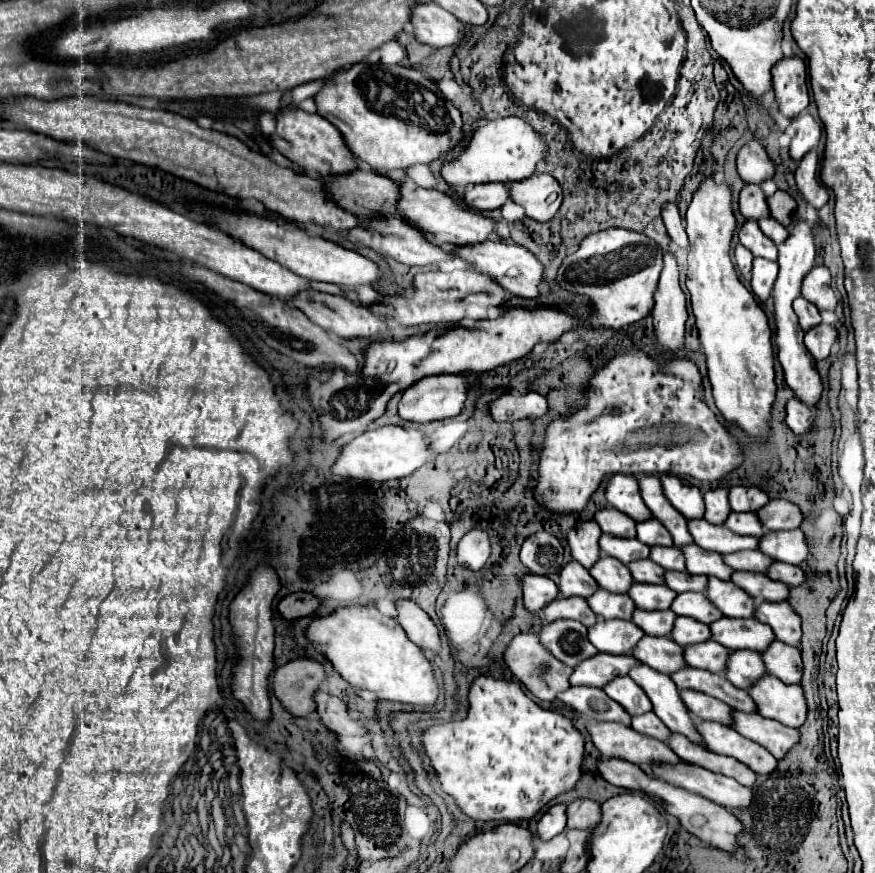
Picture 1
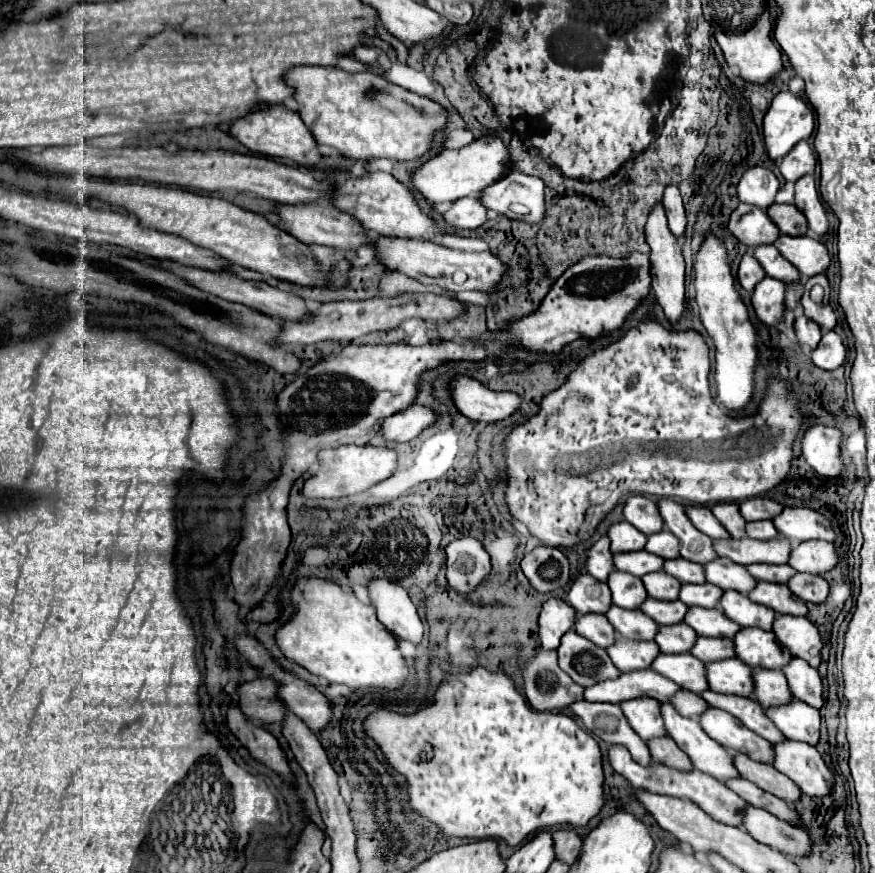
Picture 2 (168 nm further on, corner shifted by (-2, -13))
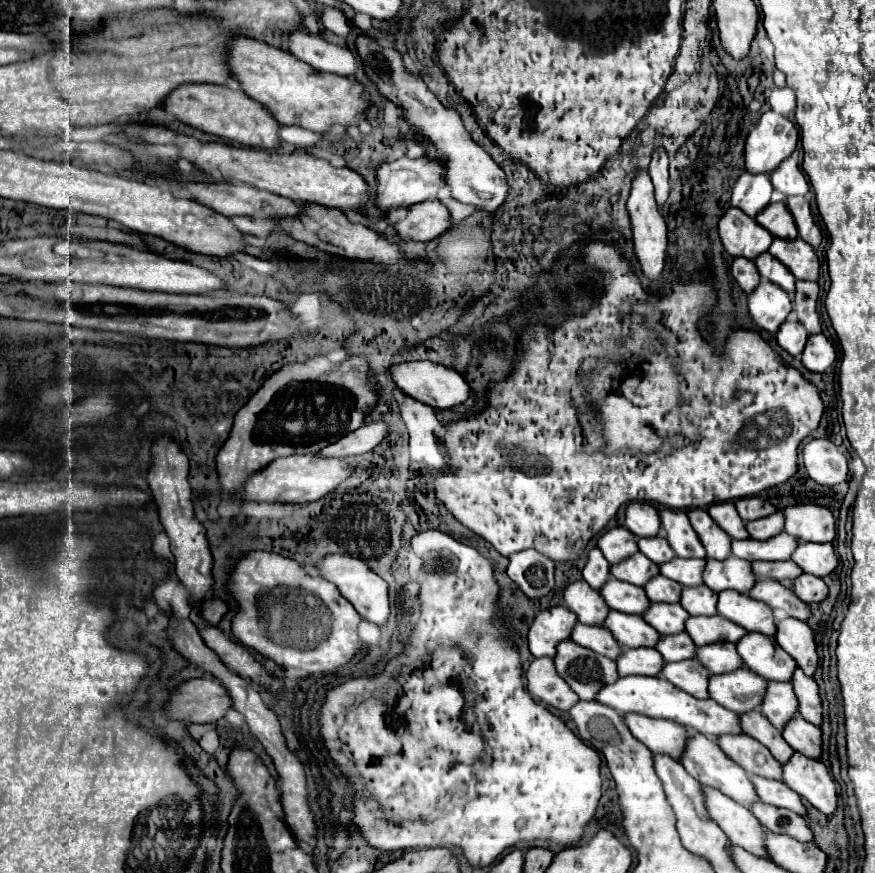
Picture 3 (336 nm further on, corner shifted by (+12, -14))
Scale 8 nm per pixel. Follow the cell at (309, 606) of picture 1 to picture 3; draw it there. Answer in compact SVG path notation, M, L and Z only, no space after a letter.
M206 598L204 602L202 602L202 618L204 620L208 620L208 624L212 624L212 626L216 626L220 620L222 620L222 616L226 614L226 604L222 602L222 600L218 600L218 598Z

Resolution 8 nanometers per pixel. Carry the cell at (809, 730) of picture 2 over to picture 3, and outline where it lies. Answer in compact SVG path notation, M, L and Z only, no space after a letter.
M796 716L782 732L784 740L800 754L808 758L822 756L822 732L814 724L808 724L804 718Z

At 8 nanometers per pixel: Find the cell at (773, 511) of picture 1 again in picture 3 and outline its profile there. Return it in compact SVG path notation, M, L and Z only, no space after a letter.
M818 504L788 506L784 514L786 514L784 530L788 530L800 542L832 542L836 536L834 516L824 506Z

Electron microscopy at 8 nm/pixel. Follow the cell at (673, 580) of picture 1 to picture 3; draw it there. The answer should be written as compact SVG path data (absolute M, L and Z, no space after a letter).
M700 584L694 588L684 588L682 598L680 598L680 604L686 608L686 612L690 616L696 616L696 614L712 616L712 614L716 614L718 612L716 602L718 602L718 594L712 592L706 584Z

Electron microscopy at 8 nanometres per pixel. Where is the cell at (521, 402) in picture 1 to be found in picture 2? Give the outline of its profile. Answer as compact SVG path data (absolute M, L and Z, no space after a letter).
M456 377L452 383L452 397L456 407L470 419L470 421L484 421L496 423L510 415L514 415L520 405L522 397L516 393L496 393L478 383L470 377Z

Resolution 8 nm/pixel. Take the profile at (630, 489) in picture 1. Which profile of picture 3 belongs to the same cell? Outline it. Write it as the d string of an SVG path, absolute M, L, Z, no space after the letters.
M632 502L626 510L626 528L638 538L652 538L660 534L660 516L656 506L648 502Z

